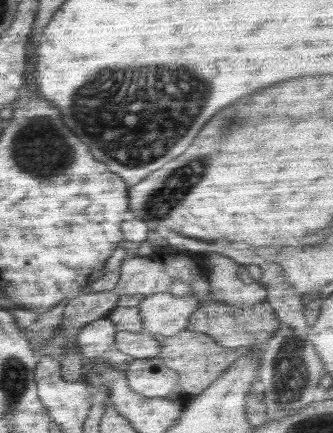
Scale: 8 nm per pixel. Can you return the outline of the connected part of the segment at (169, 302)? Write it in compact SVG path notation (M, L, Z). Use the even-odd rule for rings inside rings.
M166 292L146 295L139 308L144 332L172 337L187 329L190 316L201 308L201 302L193 295L175 297Z

